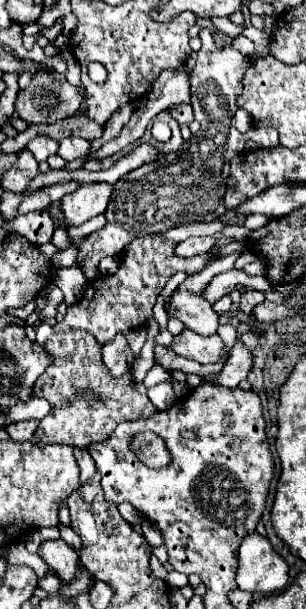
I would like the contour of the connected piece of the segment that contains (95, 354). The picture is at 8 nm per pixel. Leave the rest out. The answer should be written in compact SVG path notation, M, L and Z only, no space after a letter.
M85 330L55 332L45 342L45 350L53 356L51 366L39 376L33 386L33 396L51 402L51 414L41 420L31 442L39 448L49 444L67 444L89 448L95 442L107 440L117 424L125 420L149 418L157 408L147 398L143 384L131 384L131 374L113 378L101 362L101 344Z

